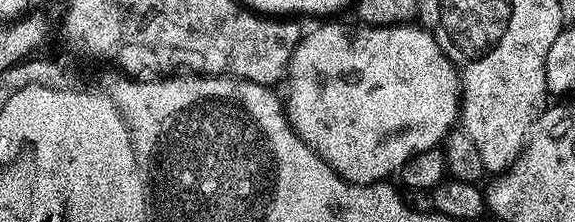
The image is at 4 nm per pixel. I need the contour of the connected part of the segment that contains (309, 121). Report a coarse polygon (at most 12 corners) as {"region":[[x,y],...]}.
{"region":[[323,21],[289,64],[291,127],[346,183],[409,161],[419,25]]}

